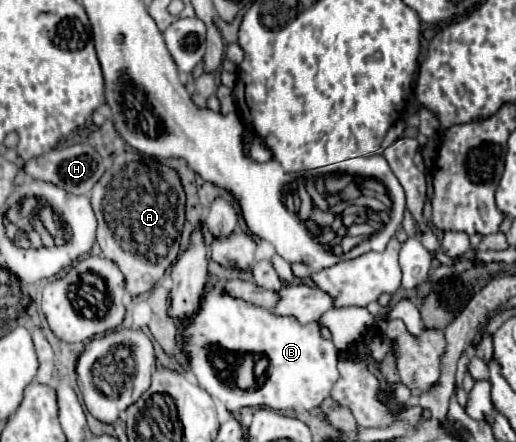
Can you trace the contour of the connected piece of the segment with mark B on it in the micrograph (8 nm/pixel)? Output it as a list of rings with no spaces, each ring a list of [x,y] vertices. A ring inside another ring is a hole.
[[[218,288],[204,294],[202,306],[184,326],[184,354],[188,356],[198,386],[222,402],[232,414],[238,414],[244,406],[268,406],[282,412],[302,406],[310,412],[330,396],[338,380],[338,350],[332,340],[320,336],[316,322],[302,326],[294,318],[278,318],[266,308],[230,298]],[[214,352],[224,352],[226,358],[212,356]],[[254,354],[268,358],[266,380],[256,388]]]

